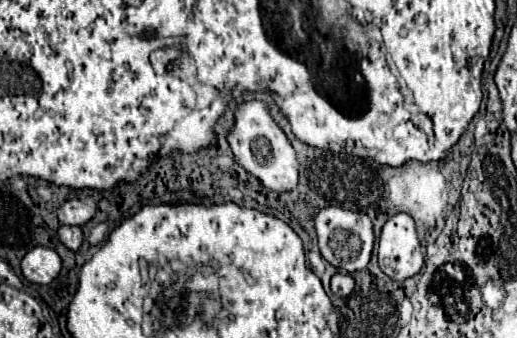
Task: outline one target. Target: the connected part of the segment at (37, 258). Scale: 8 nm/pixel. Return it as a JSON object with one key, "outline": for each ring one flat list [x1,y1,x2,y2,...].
{"outline":[[37,246,25,254,21,260,21,272,29,282,51,284,61,272,61,258,55,250]]}

